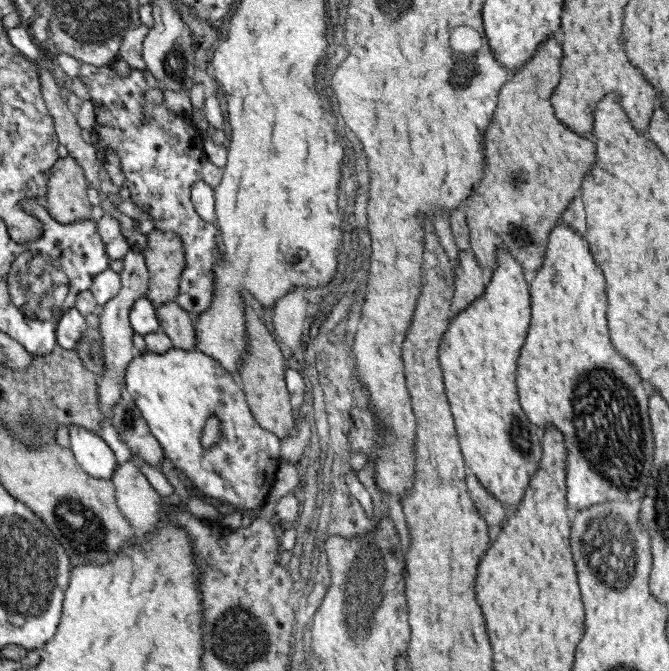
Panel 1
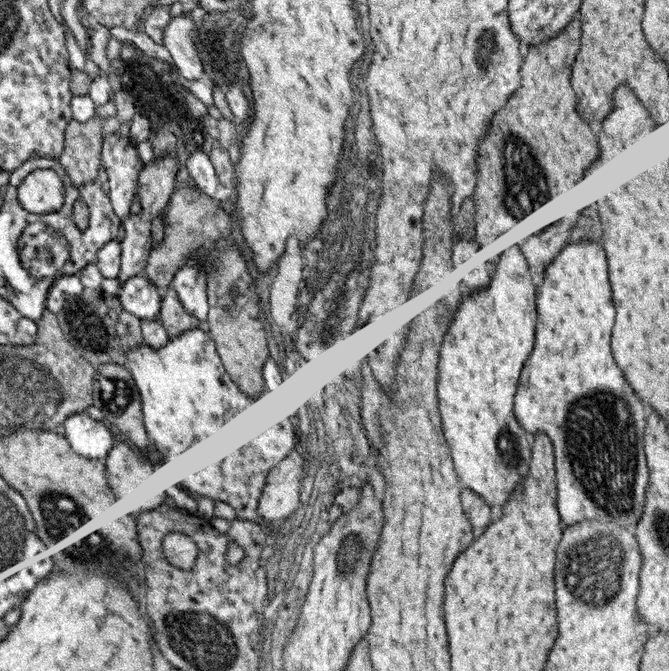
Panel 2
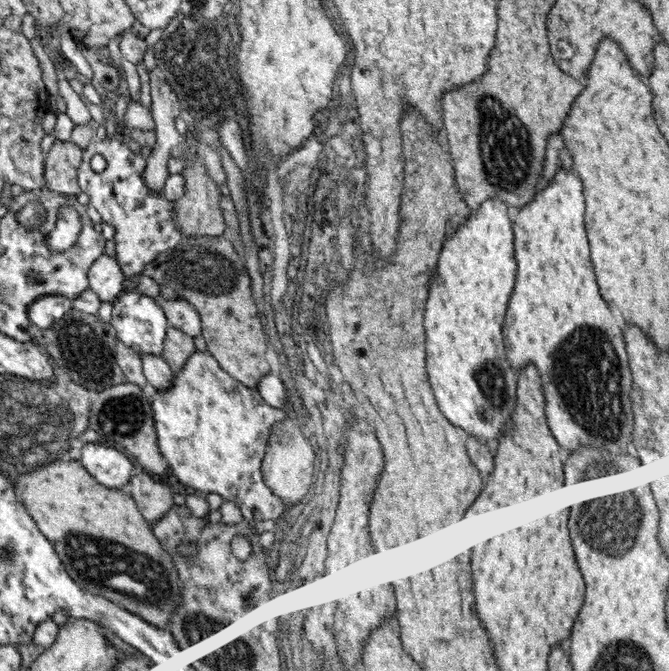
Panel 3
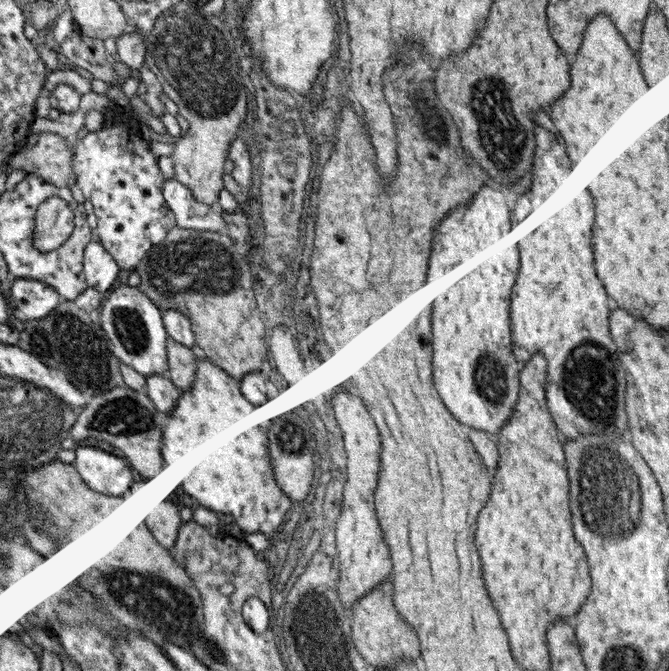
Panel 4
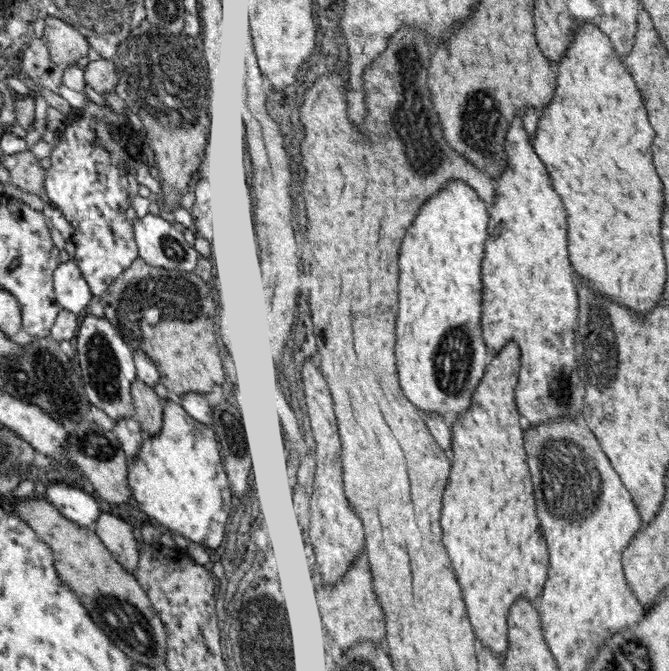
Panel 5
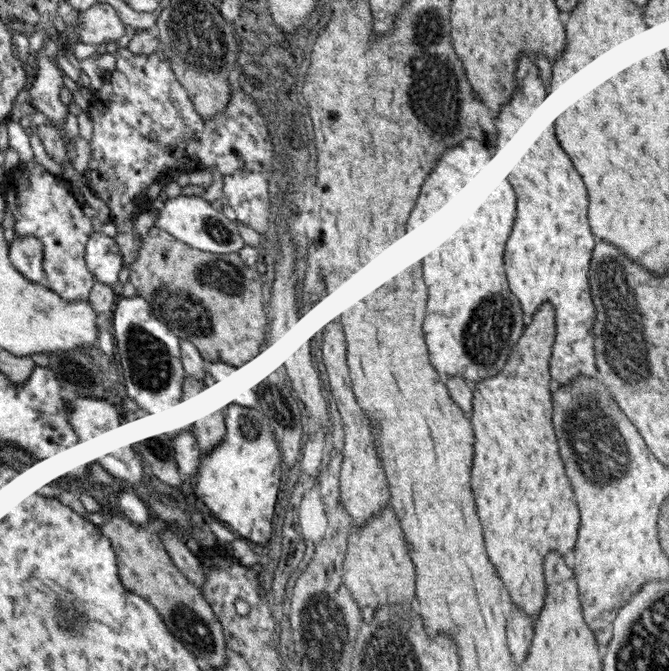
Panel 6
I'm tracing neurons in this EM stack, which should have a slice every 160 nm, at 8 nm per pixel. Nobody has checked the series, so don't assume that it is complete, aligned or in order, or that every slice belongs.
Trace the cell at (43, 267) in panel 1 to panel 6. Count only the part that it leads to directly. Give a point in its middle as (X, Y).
(43, 206)

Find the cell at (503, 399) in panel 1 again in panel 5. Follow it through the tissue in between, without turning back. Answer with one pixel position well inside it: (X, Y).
(438, 357)

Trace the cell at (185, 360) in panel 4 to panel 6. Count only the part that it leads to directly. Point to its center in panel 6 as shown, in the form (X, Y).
(208, 428)

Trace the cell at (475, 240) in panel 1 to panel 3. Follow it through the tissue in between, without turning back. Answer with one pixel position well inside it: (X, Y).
(524, 95)

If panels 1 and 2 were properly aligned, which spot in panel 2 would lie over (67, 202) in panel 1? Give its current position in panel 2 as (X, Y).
(79, 171)

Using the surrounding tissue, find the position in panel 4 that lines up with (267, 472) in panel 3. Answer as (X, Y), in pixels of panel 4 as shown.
(272, 481)

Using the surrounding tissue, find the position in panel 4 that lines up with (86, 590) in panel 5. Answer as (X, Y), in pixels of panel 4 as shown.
(134, 583)

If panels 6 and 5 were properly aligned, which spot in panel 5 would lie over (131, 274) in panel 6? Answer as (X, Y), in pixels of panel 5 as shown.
(99, 296)

